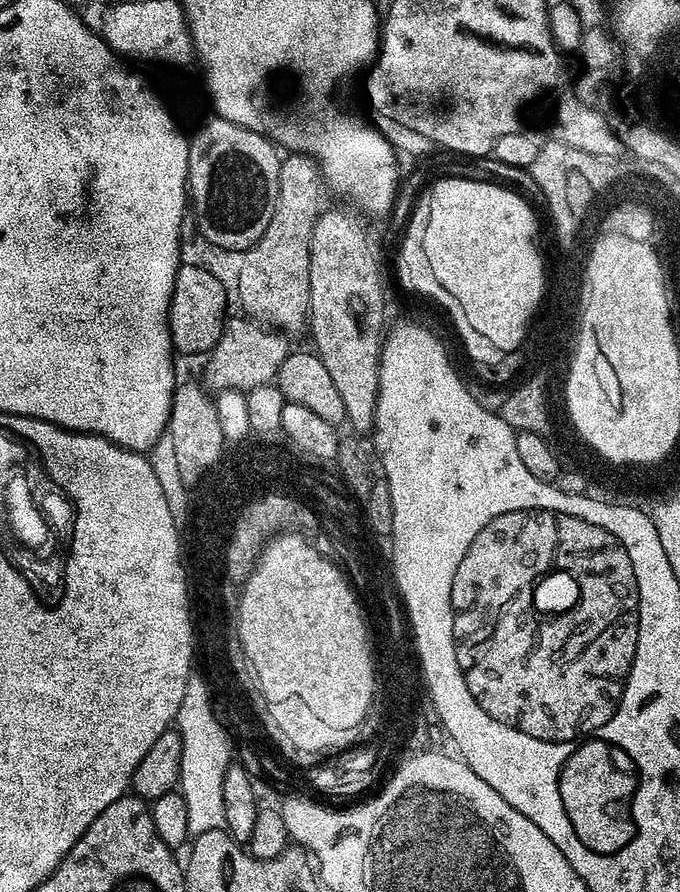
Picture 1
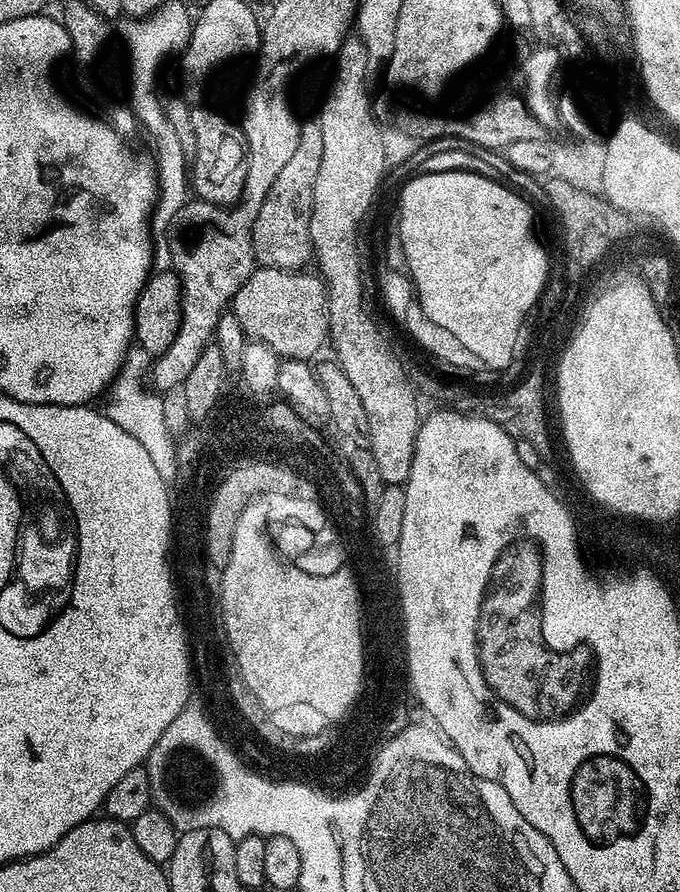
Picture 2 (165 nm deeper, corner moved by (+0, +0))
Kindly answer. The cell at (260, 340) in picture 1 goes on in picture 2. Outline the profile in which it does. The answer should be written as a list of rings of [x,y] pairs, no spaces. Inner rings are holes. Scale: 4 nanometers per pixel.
[[[257,267],[256,271],[246,278],[246,282],[238,290],[231,303],[238,322],[242,322],[245,336],[261,340],[266,346],[275,350],[276,355],[289,360],[313,359],[312,355],[329,339],[328,334],[328,285],[323,276],[315,271],[293,270],[290,268]]]

